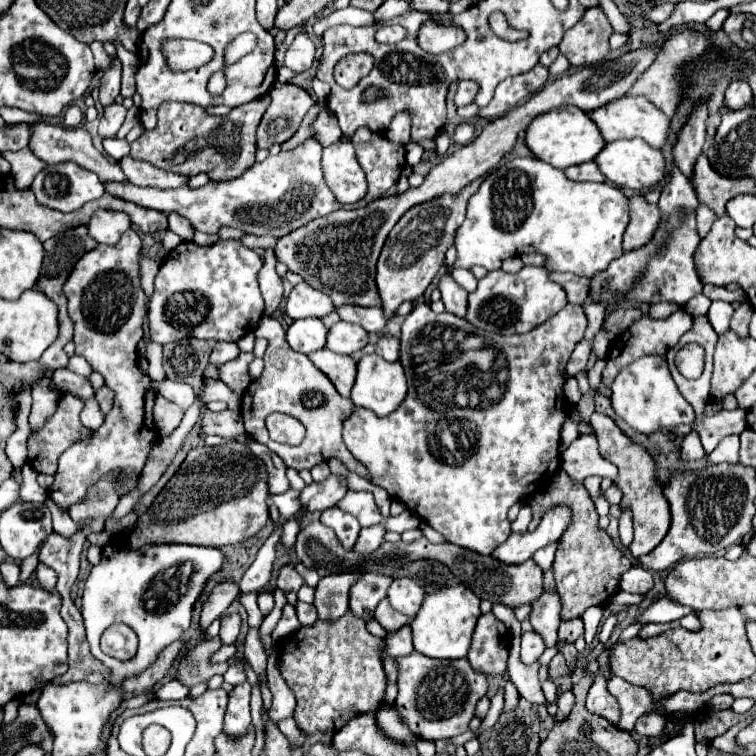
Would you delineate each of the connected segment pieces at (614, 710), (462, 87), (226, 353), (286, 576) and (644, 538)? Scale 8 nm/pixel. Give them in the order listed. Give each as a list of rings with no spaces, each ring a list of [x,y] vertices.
[[[591,661],[588,663],[587,671],[596,671],[595,682],[589,690],[589,696],[587,696],[587,710],[593,712],[593,714],[599,714],[603,718],[607,718],[609,722],[617,724],[617,718],[619,718],[619,704],[613,696],[609,696],[607,692],[607,672],[601,670],[597,661]]]
[[[461,80],[457,84],[457,94],[455,94],[455,104],[457,106],[467,106],[473,102],[477,94],[477,84],[475,82],[469,82],[469,80]]]
[[[217,342],[215,348],[213,348],[213,352],[211,352],[211,356],[209,356],[209,362],[221,366],[221,364],[225,364],[225,362],[235,360],[235,356],[237,356],[239,352],[241,352],[241,350],[239,350],[239,346],[237,346],[235,342]]]
[[[291,566],[281,568],[281,572],[279,572],[279,576],[277,576],[277,588],[281,588],[281,590],[285,592],[289,604],[295,606],[295,602],[298,601],[297,590],[299,590],[303,584],[305,584],[305,582],[303,582],[303,578],[297,574],[295,568],[291,568]]]
[[[595,412],[591,416],[591,426],[599,438],[599,454],[609,460],[611,464],[617,466],[619,474],[615,480],[615,486],[623,492],[621,510],[631,510],[633,516],[633,542],[629,546],[631,554],[635,556],[635,560],[643,554],[649,554],[667,534],[669,524],[671,524],[671,512],[669,512],[669,502],[665,500],[663,492],[661,492],[661,484],[655,480],[655,462],[651,458],[651,454],[641,448],[639,444],[631,442],[619,428],[617,424],[605,416]]]

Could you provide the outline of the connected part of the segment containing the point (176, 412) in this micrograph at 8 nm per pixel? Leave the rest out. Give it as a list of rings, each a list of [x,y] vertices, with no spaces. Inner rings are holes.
[[[157,396],[157,404],[155,404],[155,426],[159,430],[161,436],[169,436],[181,422],[183,418],[183,410],[177,408],[173,402],[165,400],[163,396]]]

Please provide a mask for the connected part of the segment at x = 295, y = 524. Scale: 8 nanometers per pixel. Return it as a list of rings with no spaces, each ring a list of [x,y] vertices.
[[[295,516],[293,518],[289,518],[289,522],[285,522],[285,526],[283,526],[283,534],[281,534],[281,544],[283,546],[287,546],[287,548],[293,548],[295,546],[295,538],[297,538],[297,532],[301,530],[301,520],[295,520]]]

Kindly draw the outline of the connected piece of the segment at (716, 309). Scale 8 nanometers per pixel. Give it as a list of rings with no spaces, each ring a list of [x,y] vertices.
[[[717,300],[712,301],[707,316],[709,316],[711,326],[713,326],[719,334],[723,334],[723,332],[729,330],[729,320],[731,320],[733,313],[734,308],[730,303]]]

